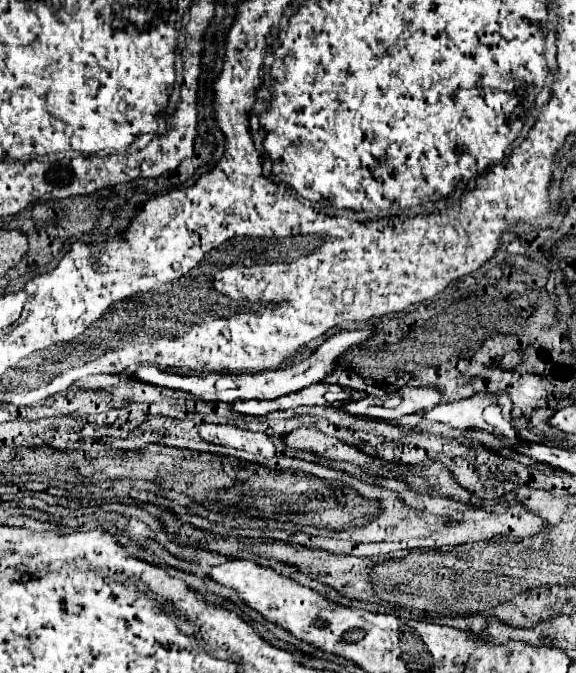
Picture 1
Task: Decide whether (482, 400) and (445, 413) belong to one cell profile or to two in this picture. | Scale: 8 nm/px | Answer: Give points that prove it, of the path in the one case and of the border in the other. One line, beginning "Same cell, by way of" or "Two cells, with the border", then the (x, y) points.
Same cell, by way of (463, 409)

